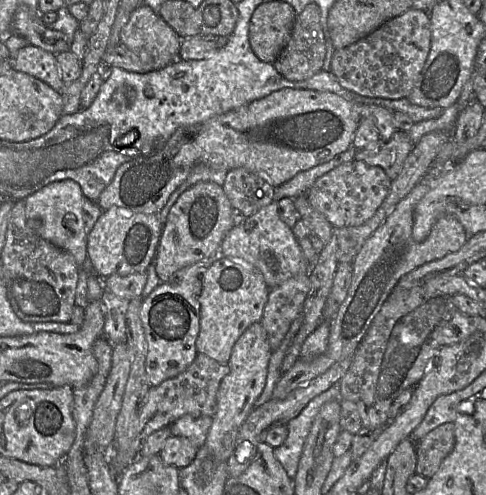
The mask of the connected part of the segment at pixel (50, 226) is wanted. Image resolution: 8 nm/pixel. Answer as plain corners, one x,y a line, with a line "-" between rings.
73,180
55,181
23,199
28,225
45,240
70,253
80,268
88,266
87,233
80,185

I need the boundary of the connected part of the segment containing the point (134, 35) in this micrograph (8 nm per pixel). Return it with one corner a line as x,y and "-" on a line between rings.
141,4
130,15
120,34
120,43
135,54
148,54
153,58
154,69
162,69
179,57
182,39
149,6

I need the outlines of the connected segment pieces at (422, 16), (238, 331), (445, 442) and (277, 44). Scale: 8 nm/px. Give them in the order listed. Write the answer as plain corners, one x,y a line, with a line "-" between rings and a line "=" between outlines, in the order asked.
410,8
384,22
375,31
355,43
336,50
330,71
340,85
366,97
407,98
425,64
431,46
431,22
428,13
=
221,257
215,260
201,276
200,327
196,350
220,364
230,360
233,346
254,323
260,322
268,300
269,287
261,272
237,259
=
447,422
427,433
417,447
417,441
412,441
417,454
416,473
429,479
438,471
442,461
454,448
454,431
454,423
=
263,1
253,12
249,27
249,42
259,60
274,63
286,46
296,13
284,1

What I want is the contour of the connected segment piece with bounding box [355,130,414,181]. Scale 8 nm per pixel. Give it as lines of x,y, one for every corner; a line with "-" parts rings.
397,130
389,140
379,139
365,148
357,150
355,160
363,161
370,166
381,167
392,181
400,173
413,148
414,143
408,133

